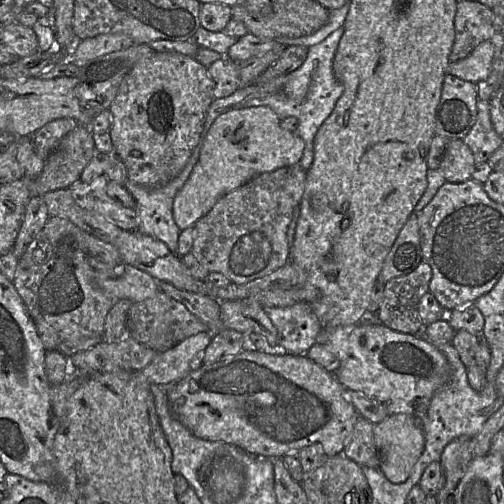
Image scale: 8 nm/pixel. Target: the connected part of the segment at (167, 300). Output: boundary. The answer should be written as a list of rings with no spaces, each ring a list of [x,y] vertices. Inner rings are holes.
[[[158,290],[146,300],[133,303],[128,310],[127,329],[130,337],[156,352],[165,352],[189,336],[207,331],[206,325],[183,304]]]

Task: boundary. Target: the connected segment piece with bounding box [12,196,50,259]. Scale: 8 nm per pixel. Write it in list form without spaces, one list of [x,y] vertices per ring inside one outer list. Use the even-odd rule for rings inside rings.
[[[42,196],[32,197],[25,208],[12,251],[20,259],[28,245],[34,240],[49,218],[48,210]]]

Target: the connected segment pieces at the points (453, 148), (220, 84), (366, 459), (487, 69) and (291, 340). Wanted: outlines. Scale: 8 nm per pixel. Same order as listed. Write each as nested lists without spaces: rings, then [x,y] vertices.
[[[449,140],[438,170],[447,183],[462,183],[470,180],[475,170],[471,149],[463,140]]]
[[[224,56],[211,63],[207,71],[214,82],[214,99],[227,97],[240,88],[238,62]]]
[[[358,415],[342,455],[361,467],[378,469],[380,458],[374,443],[374,424]]]
[[[485,41],[466,58],[457,62],[450,62],[448,74],[474,84],[486,81],[491,72],[493,57],[494,47],[491,41]]]
[[[306,302],[287,307],[264,308],[277,329],[279,352],[303,355],[316,343],[321,325]]]

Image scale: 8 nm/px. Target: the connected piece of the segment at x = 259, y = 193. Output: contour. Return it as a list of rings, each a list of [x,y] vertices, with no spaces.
[[[300,164],[285,166],[255,176],[248,183],[221,197],[194,225],[191,252],[208,271],[227,277],[231,283],[246,284],[287,264],[287,230],[293,211],[300,205],[306,171]]]

